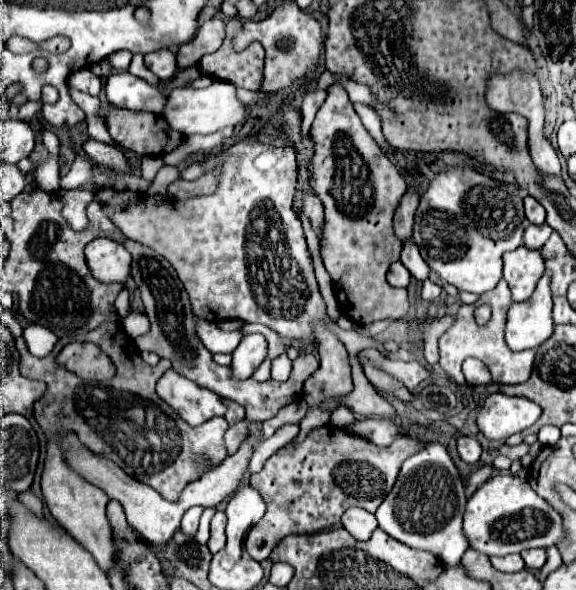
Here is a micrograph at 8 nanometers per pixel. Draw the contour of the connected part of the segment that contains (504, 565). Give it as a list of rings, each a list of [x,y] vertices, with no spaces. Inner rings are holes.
[[[514,553],[512,557],[490,557],[490,561],[498,571],[520,571],[520,569],[524,569],[524,561],[518,553]]]

